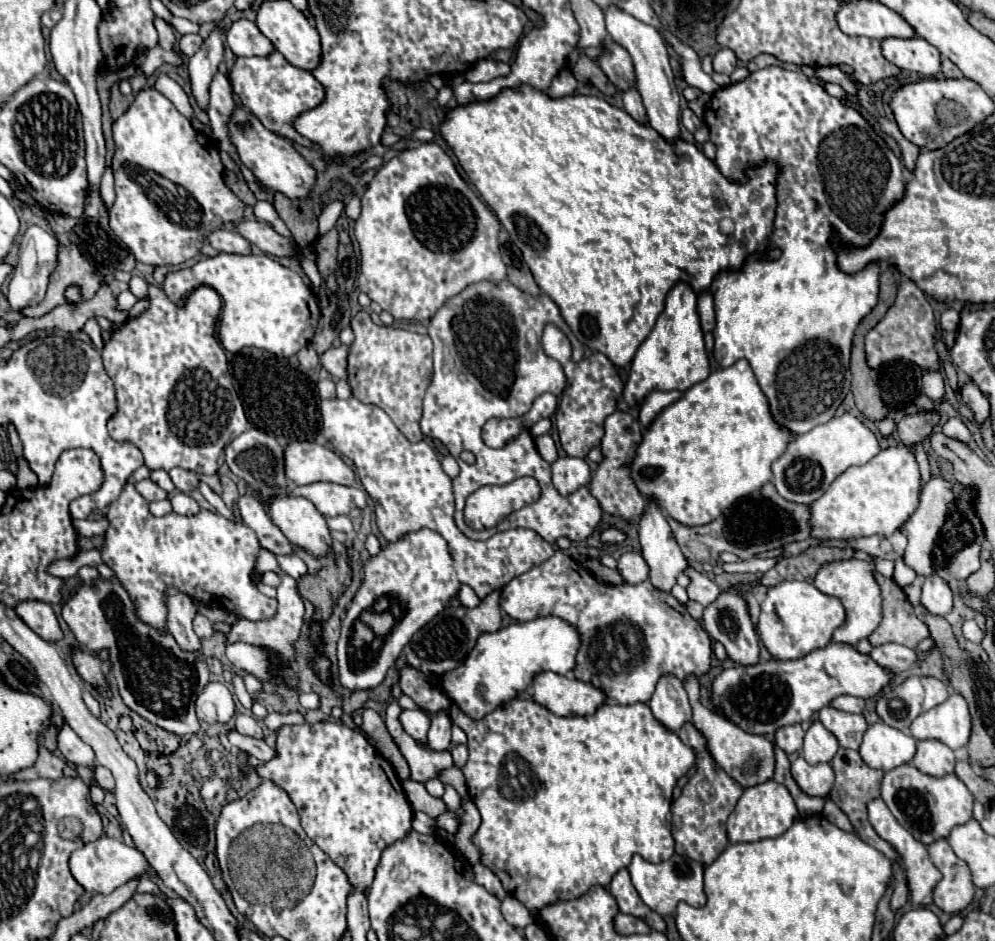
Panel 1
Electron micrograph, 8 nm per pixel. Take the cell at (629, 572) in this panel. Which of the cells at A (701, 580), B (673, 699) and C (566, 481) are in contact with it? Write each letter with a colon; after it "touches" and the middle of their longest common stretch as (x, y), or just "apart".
A: apart
B: apart
C: apart

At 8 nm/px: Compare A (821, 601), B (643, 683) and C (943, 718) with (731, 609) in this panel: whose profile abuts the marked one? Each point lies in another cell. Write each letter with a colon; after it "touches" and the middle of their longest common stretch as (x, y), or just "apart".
A: touches (757, 633)
B: touches (707, 631)
C: apart

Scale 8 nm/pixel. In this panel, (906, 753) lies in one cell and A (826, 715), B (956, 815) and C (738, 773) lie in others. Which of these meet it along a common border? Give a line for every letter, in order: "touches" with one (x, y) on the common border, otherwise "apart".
A: touches (862, 737)
B: touches (896, 766)
C: apart

